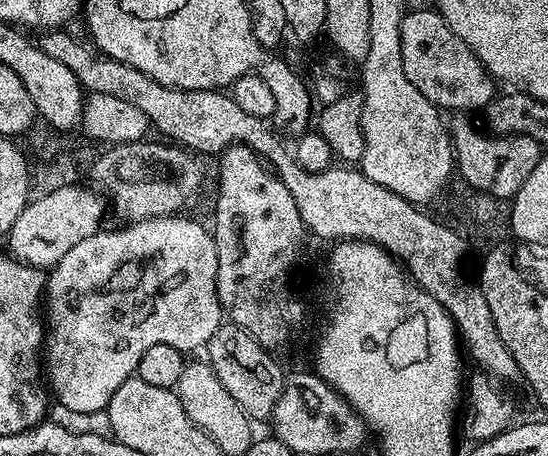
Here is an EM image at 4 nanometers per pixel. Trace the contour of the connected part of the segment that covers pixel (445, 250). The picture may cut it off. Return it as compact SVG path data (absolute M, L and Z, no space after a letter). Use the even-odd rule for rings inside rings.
M66 28L45 31L37 43L41 50L48 52L48 56L60 60L60 64L72 71L72 76L76 76L83 91L120 96L120 100L128 100L128 104L144 112L147 123L153 129L155 126L163 134L159 134L163 139L195 155L218 156L229 146L239 144L252 148L259 158L269 163L284 188L292 192L292 200L296 200L302 223L313 237L315 234L318 238L375 242L380 249L387 250L418 286L424 288L424 292L432 295L450 314L465 353L467 350L482 365L479 367L483 371L499 379L519 377L512 352L504 348L504 340L500 340L500 332L496 332L488 300L484 300L484 292L472 277L472 270L466 267L467 239L453 225L445 226L429 218L422 211L425 209L368 180L361 169L349 170L346 166L334 164L324 172L308 172L298 162L295 151L291 147L289 150L282 143L283 135L276 129L275 123L244 112L244 108L240 108L240 104L236 104L229 93L165 86L160 84L160 80L152 80L152 76L144 76L144 72L128 64L107 58L93 45L85 41L77 42L68 31Z

